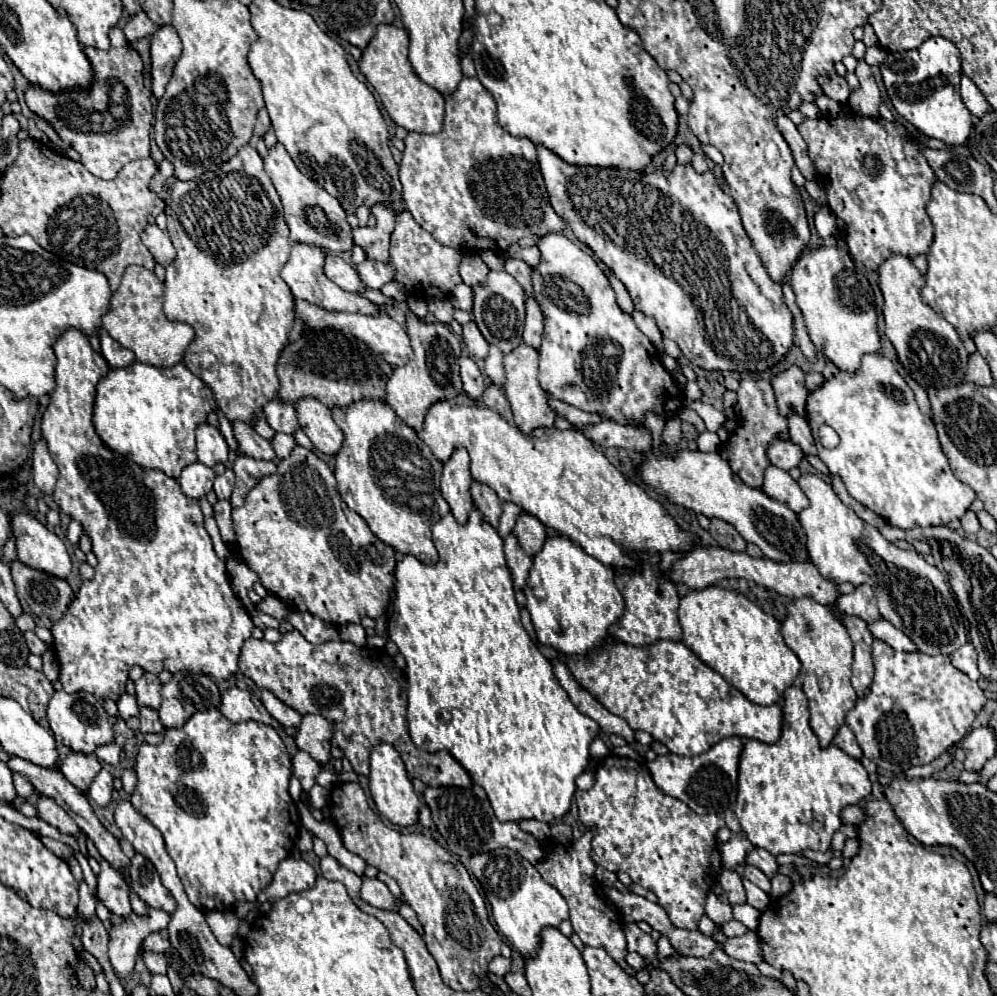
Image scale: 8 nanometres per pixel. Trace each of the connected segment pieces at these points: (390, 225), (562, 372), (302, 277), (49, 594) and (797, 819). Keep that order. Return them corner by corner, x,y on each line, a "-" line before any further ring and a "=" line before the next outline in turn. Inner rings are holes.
376,205
372,215
376,217
376,225
373,228
358,227
352,230
352,237
354,237
354,243
360,245
364,251
366,251
366,257
372,259
372,261
380,261
380,263
386,263
388,261
388,245
390,245
390,235
394,231
394,215
382,207
382,205
=
562,233
542,237
538,247
542,261
536,273
542,277
542,291
534,299
544,313
540,387
554,399
622,425
642,425
648,413
656,413
662,421
678,415
684,407
682,389
662,367
658,349
618,307
598,263
=
294,243
292,245
292,255
288,259
288,263
282,267
282,279
286,281
286,285
290,287
292,295
296,299
304,299
316,307
322,307
326,311
348,311
348,313
364,313
364,315
378,315
378,311
384,311
380,305
372,303
370,299
366,299
364,295
358,293
350,293
350,291
342,291
334,281
330,281
324,275
324,253
320,247
316,245
302,245
302,243
=
12,561
10,569
24,613
28,613
38,625
52,627
62,615
66,615
68,605
74,599
68,581
36,571
20,561
=
792,685
786,689
782,709
784,709
784,727
782,727
782,737
776,743
764,745
760,741
750,741
750,739
744,743
744,751
740,755
738,799
736,799
734,813
748,841
754,847
770,851
772,855
800,853
806,849
826,851
830,847
832,835
842,825
842,819
840,819
842,809
848,805
856,805
864,797
868,797
872,783
862,763
848,757
836,745
820,749
818,737
814,735
810,727
808,699
800,687

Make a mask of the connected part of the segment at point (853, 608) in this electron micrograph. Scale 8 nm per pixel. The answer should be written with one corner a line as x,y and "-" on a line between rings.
860,585
860,587
854,589
852,593
840,595
840,597
836,599
836,605
838,605
838,609
840,609
844,615
860,617
860,619
864,619
866,623
872,623
872,621
878,621
878,619
880,619
874,591
872,591
868,585

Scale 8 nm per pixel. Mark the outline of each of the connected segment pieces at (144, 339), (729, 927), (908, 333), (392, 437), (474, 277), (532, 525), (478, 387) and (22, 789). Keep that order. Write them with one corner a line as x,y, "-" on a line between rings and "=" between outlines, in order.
130,265
122,275
118,291
112,295
112,307
102,317
104,329
122,347
136,355
136,361
152,367
174,367
182,361
186,347
194,339
194,329
186,323
172,323
162,311
162,281
148,269
=
730,921
730,923
726,923
726,925
722,925
722,933
726,935
726,937
736,937
736,935
744,935
748,931
748,927
746,925
742,925
740,921
=
892,255
890,259
886,259
880,265
880,291
884,295
884,319
886,319
886,337
890,339
890,343
894,345
896,353
898,353
898,361
902,363
904,371
922,387
922,389
940,389
940,387
956,387
958,383
962,383
966,379
966,359
968,359
968,351
964,349
956,329
940,315
936,313
930,305
926,305
920,297
920,289
924,287
924,277
920,275
920,271
914,267
914,263
904,257
904,255
=
358,401
348,407
334,407
332,415
344,431
344,445
336,455
334,475
346,505
368,523
370,531
382,543
402,555
414,555
418,561
434,565
438,551
432,543
430,529
450,513
448,503
440,495
442,463
398,419
388,403
=
464,257
462,259
462,265
460,265
460,277
466,285
470,287
476,287
478,283
486,281
486,275
488,275
488,267
484,265
484,261
480,257
=
520,513
520,517
516,519
514,533
518,537
520,547
530,557
534,557
542,549
542,543
546,539
546,527
534,515
528,515
528,513
=
460,357
460,375
462,375
466,395
470,399
478,401
484,391
484,377
482,377
478,365
470,357
=
14,775
14,787
16,787
16,793
20,795
20,797
24,797
24,799
28,799
32,793
34,793
34,787
32,787
32,783
28,781
28,779
24,779
22,775

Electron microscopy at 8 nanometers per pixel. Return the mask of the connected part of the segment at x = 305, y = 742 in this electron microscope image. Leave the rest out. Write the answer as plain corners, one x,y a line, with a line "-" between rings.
304,715
294,735
296,747
310,753
318,763
326,763
330,759
330,739
332,723
322,715

